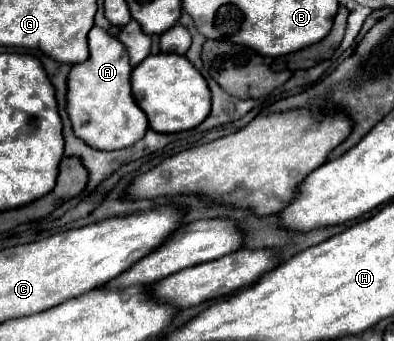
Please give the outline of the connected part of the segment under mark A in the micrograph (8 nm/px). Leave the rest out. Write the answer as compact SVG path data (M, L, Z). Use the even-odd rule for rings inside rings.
M101 27L89 31L89 59L73 65L67 85L67 113L75 133L95 145L95 149L125 149L131 147L149 129L145 113L137 107L131 93L131 63L125 45Z

